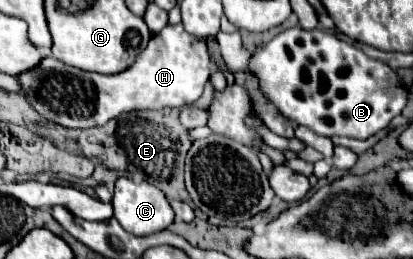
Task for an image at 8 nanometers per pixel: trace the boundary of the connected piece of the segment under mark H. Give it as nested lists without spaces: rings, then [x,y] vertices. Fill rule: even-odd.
[[[166,25],[150,39],[148,47],[136,57],[136,63],[122,73],[88,73],[48,55],[38,63],[38,69],[20,73],[18,81],[22,95],[44,119],[68,129],[88,129],[104,125],[126,111],[192,105],[202,95],[208,77],[210,55],[206,43],[190,37],[182,25]]]

